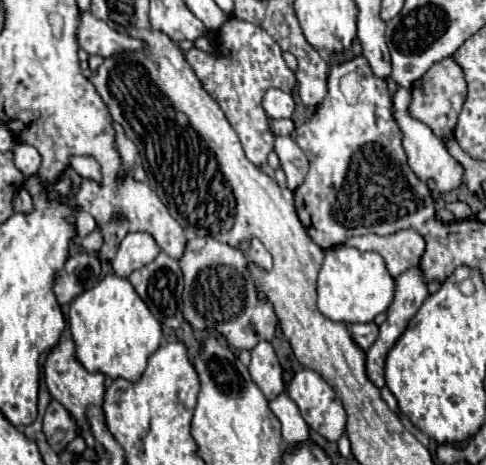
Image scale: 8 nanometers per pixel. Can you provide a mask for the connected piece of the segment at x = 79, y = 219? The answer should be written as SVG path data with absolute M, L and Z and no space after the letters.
M78 211L74 217L74 227L80 237L86 237L88 233L92 233L96 229L96 221L86 211Z

